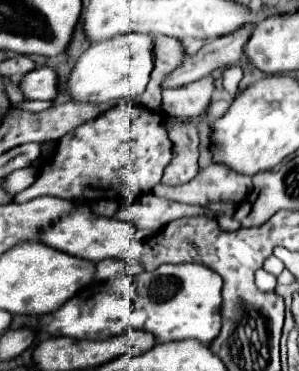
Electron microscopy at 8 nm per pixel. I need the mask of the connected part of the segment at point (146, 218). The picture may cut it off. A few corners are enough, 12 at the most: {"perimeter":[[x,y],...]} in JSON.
{"perimeter":[[143,195],[119,211],[135,229],[157,231],[173,219],[207,213],[157,195]]}

